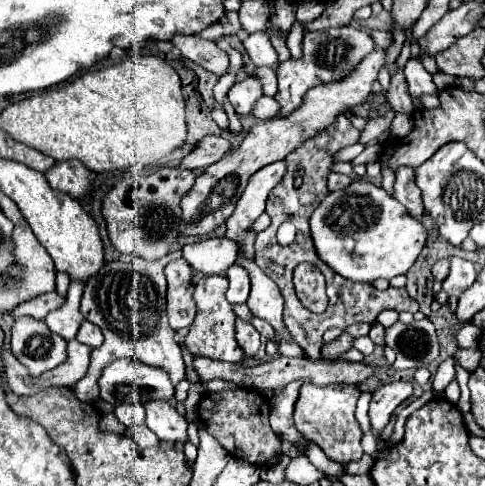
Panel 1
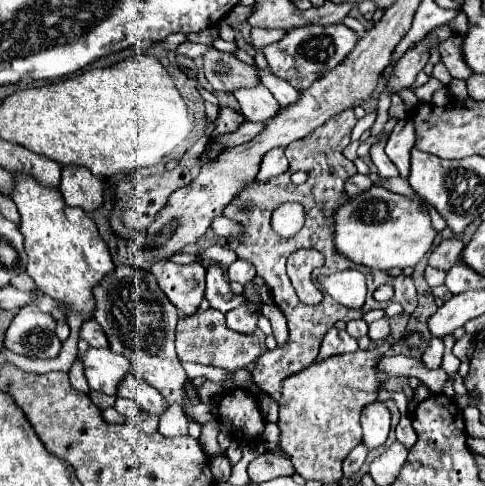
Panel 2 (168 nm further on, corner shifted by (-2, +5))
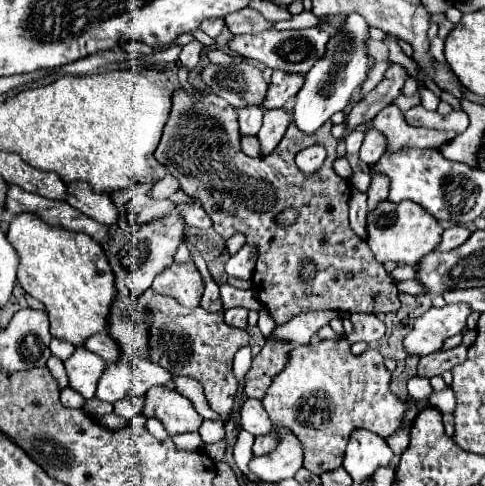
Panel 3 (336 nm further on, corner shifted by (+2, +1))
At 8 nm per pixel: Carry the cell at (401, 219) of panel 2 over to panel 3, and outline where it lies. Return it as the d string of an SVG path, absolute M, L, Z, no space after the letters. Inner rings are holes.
M386 199L378 203L376 209L368 211L366 233L368 233L366 243L378 263L394 261L402 265L416 265L422 257L426 257L430 251L436 249L436 245L440 243L442 229L438 221L428 211L424 211L418 203L414 201L392 203Z

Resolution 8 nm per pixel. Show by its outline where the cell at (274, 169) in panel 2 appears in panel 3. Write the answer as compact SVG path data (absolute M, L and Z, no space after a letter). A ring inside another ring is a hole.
M270 109L270 111L266 111L264 125L258 131L260 157L268 157L278 147L278 143L282 141L288 125L290 125L290 115L284 109Z

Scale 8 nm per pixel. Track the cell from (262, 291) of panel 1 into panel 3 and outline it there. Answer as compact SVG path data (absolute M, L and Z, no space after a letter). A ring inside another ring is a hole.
M180 203L180 213L184 213L186 217L186 223L192 225L192 227L198 227L198 229L210 229L212 227L212 219L208 217L208 213L200 207L200 205L190 205L190 203Z

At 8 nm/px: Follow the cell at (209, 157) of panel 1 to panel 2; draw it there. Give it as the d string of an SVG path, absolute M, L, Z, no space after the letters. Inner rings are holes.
M244 121L234 133L228 133L228 135L220 137L220 147L222 147L222 149L228 149L228 147L234 147L234 145L246 143L246 141L254 139L262 129L264 129L264 123L250 123L250 121Z

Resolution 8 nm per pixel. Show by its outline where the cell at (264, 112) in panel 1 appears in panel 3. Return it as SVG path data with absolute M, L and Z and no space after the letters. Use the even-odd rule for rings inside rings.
M274 71L270 85L268 85L268 93L264 99L264 107L266 109L280 109L288 103L290 97L294 97L300 87L304 85L304 77L296 75L296 73L284 73L284 71Z

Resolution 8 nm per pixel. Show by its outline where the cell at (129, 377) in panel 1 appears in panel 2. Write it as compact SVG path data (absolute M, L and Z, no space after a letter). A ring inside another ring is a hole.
M90 347L88 351L78 353L78 359L84 367L90 389L102 391L106 395L116 395L118 383L130 371L130 361L124 355L112 353L110 349Z

